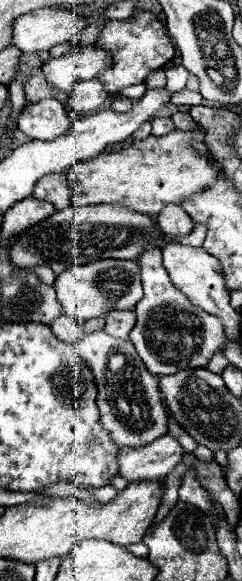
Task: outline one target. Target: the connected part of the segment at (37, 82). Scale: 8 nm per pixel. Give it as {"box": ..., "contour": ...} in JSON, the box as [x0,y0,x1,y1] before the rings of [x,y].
{"box":[25,68,51,102],"contour":[[[39,68],[33,72],[31,80],[27,82],[25,94],[27,94],[27,100],[29,102],[37,102],[37,100],[43,100],[43,98],[51,98],[51,88],[47,88],[47,84],[43,84],[43,76],[39,76]]]}

